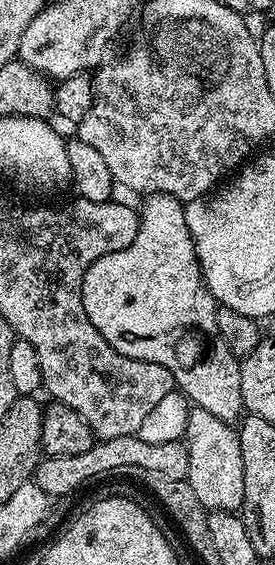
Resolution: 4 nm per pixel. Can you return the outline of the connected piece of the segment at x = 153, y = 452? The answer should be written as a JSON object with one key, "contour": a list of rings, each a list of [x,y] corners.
{"contour":[[[137,436],[120,437],[97,441],[79,455],[46,456],[37,462],[35,480],[37,485],[50,499],[65,497],[76,491],[80,485],[88,483],[92,477],[101,477],[104,473],[113,473],[116,469],[142,469],[145,475],[158,473],[168,480],[183,480],[189,476],[189,453],[181,441],[169,443],[143,443]]]}

